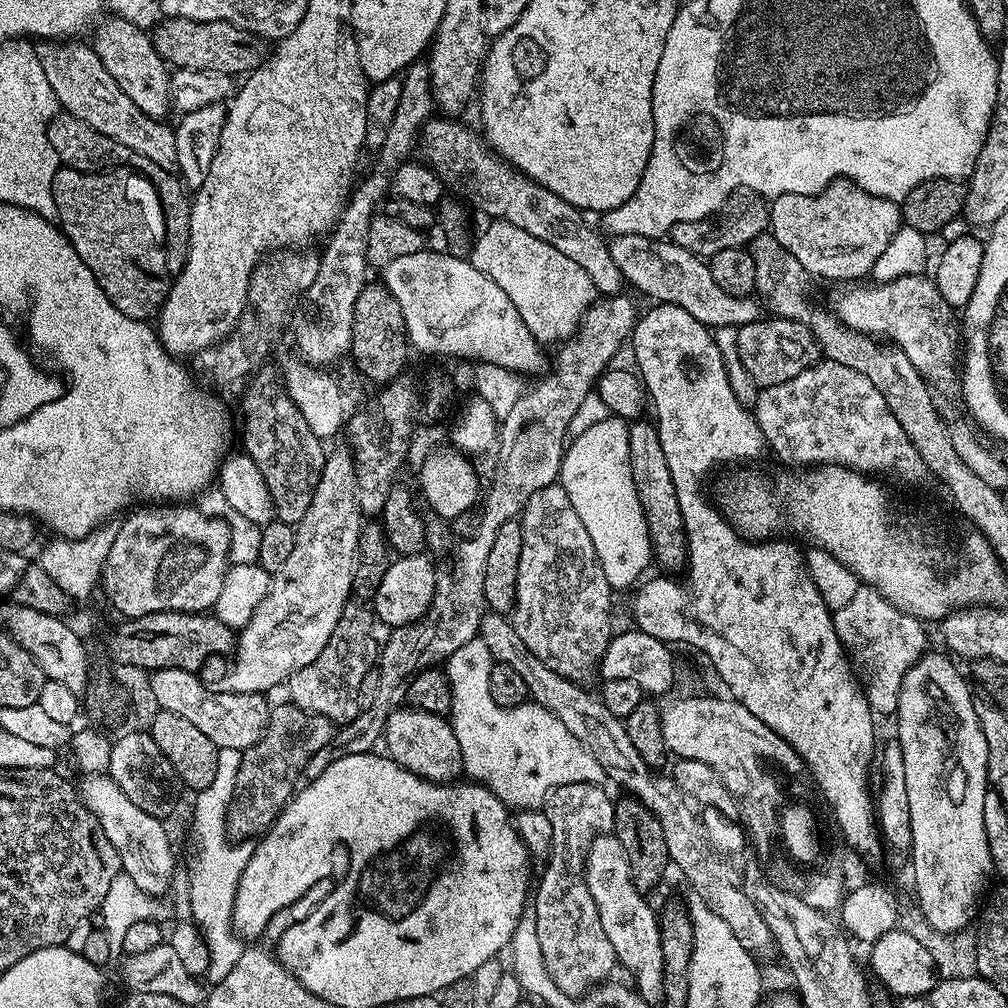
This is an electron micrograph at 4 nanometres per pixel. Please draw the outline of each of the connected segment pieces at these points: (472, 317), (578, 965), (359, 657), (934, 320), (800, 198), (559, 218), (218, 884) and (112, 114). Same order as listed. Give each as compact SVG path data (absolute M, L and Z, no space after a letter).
M443 251L406 254L382 270L382 282L402 306L409 345L432 356L466 356L471 362L502 366L517 374L543 373L549 357L544 357L541 341L534 338L506 290L475 268L471 259Z
M574 782L552 792L546 804L552 823L552 851L548 869L534 890L536 933L546 970L558 990L577 998L587 997L618 968L614 946L610 946L610 938L602 930L602 918L594 894L590 894L586 874L590 846L597 836L611 833L616 822L613 797L608 797L604 790L598 784Z
M349 603L345 608L338 626L334 626L334 634L330 642L326 642L326 650L310 662L310 666L302 666L286 681L287 699L297 704L302 710L313 716L325 716L337 726L349 724L361 712L358 706L358 690L362 678L374 668L378 660L378 640L372 627L377 627L378 621L371 607Z
M927 275L904 276L894 278L893 281L884 283L856 282L851 286L844 286L840 293L832 300L831 311L848 328L853 328L856 332L863 332L866 336L873 338L883 338L899 348L910 362L919 370L924 379L929 382L935 380L948 380L952 376L952 367L957 367L962 356L962 328L958 323L957 313L942 298L942 294L936 288L935 279Z
M848 178L836 180L818 196L782 194L775 197L770 204L770 235L783 248L790 250L790 254L794 254L798 262L802 262L809 277L821 276L824 280L856 282L867 277L901 225L902 208L897 201L887 200L881 196L871 196L865 188L859 188Z
M433 118L424 123L418 141L418 152L424 155L421 156L423 163L435 168L443 179L450 182L468 176L468 194L474 207L481 208L492 220L510 222L510 226L518 226L518 230L526 230L526 234L534 234L534 238L542 238L542 242L554 246L554 250L562 250L566 258L578 262L578 266L582 266L582 270L590 274L597 293L605 295L623 293L626 281L618 270L614 258L610 256L608 240L599 231L596 233L586 221L579 220L579 216L582 216L581 209L570 206L570 202L558 198L554 190L546 190L546 186L534 182L534 178L530 178L525 172L520 172L509 160L502 159L479 131L471 132L466 125L459 124L460 122L456 118Z
M218 748L218 771L210 786L195 793L196 805L192 808L192 832L196 835L196 865L186 876L188 898L186 907L192 911L190 920L200 931L209 947L209 968L206 980L209 985L222 982L230 970L234 970L238 958L242 958L246 944L232 925L238 882L246 862L250 862L253 845L248 842L233 842L228 830L228 811L236 796L238 770L242 766L243 751L239 748Z
M40 42L35 45L36 56L42 62L42 70L46 70L46 78L50 81L50 90L54 90L56 103L63 111L77 116L82 122L94 126L98 134L106 134L106 138L114 138L122 142L122 146L130 146L130 150L138 150L138 154L146 154L150 162L158 162L158 166L172 168L176 164L176 133L171 127L164 125L163 119L148 116L138 108L131 98L110 78L110 74L102 66L95 47L88 48L84 42Z

